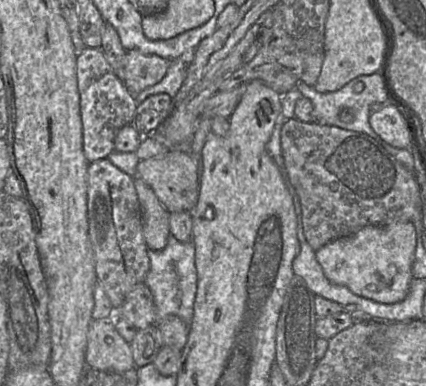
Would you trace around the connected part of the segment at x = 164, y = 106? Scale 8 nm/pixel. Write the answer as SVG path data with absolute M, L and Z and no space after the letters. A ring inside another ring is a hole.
M157 93L150 95L141 103L136 103L133 125L143 136L151 135L158 125L170 114L173 98L167 93Z

